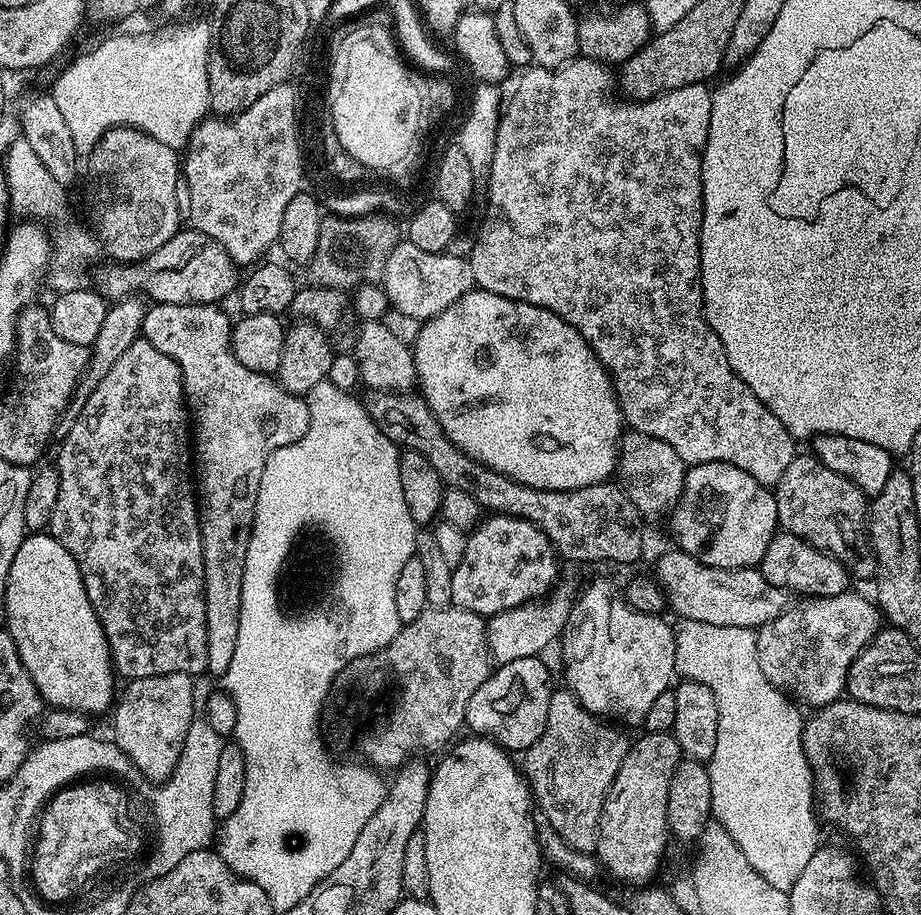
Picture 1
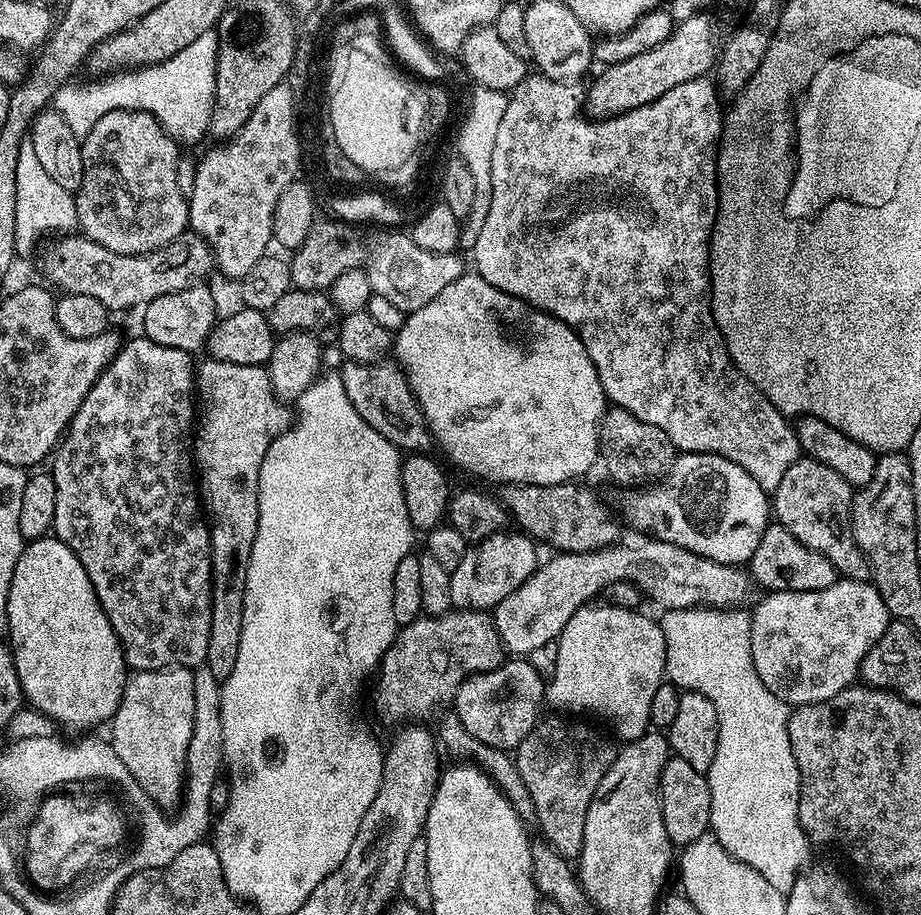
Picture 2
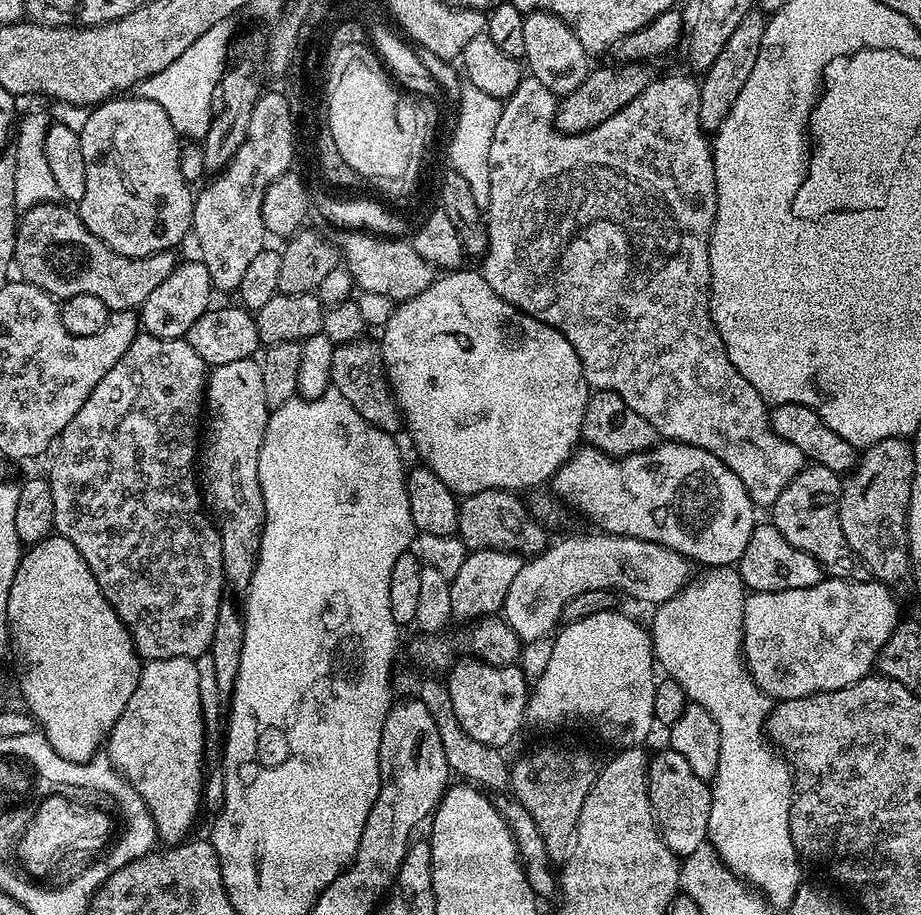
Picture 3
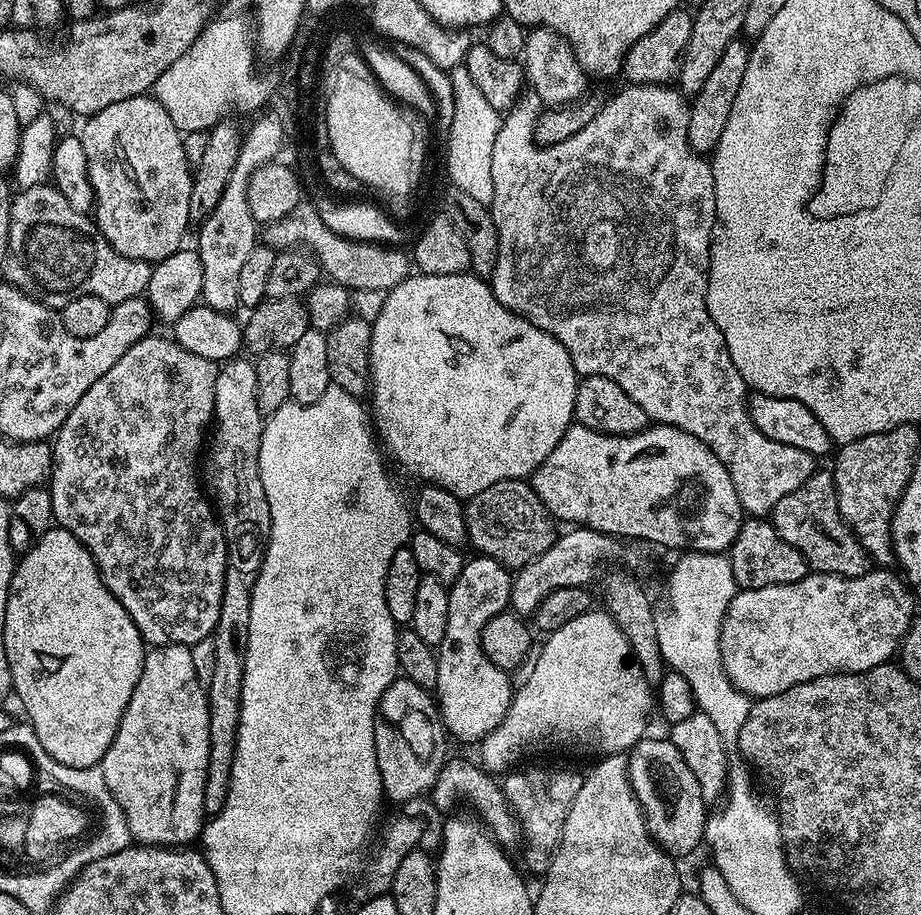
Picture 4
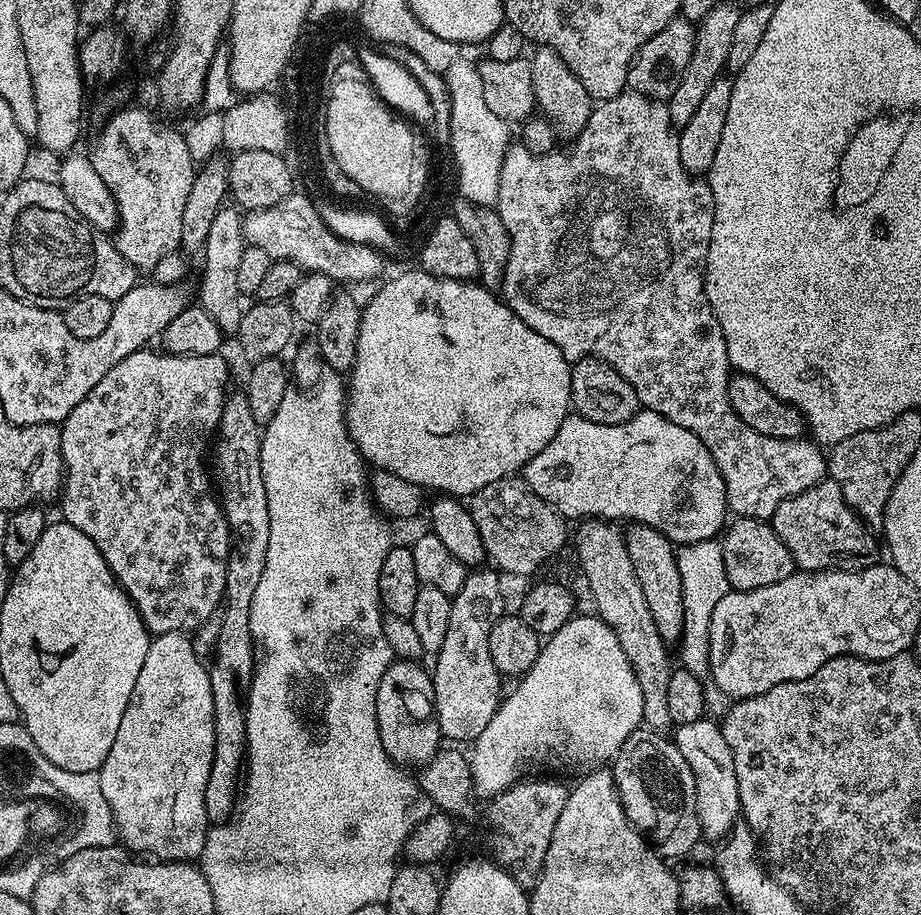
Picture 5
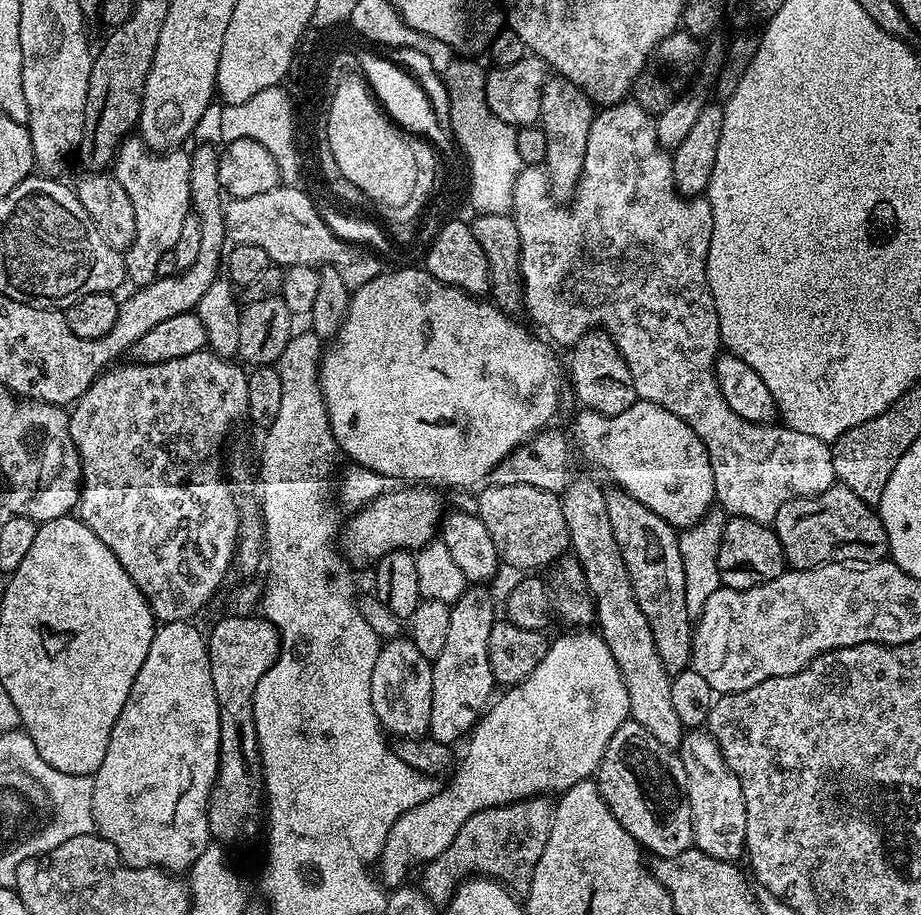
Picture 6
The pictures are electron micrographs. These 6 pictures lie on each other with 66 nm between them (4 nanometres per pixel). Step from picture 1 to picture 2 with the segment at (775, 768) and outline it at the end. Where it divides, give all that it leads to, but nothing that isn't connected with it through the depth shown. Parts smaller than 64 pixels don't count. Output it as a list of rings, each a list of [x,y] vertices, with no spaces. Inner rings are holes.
[[[674,608],[663,613],[664,617],[659,617],[658,623],[662,634],[666,638],[666,666],[664,671],[667,679],[675,684],[677,688],[684,692],[697,692],[710,702],[714,702],[714,710],[718,714],[718,750],[714,754],[714,762],[707,772],[708,785],[710,786],[710,831],[716,836],[718,842],[725,847],[725,850],[737,859],[738,862],[745,863],[746,866],[753,867],[754,870],[762,874],[771,886],[783,894],[794,886],[797,876],[809,863],[808,848],[810,841],[808,835],[802,830],[800,819],[798,818],[798,802],[800,801],[800,771],[798,762],[794,758],[794,750],[790,746],[790,734],[788,733],[788,717],[790,715],[789,705],[783,700],[779,700],[771,690],[758,678],[758,670],[754,670],[754,658],[750,650],[750,626],[752,625],[751,615],[740,610],[721,610],[718,608]]]

